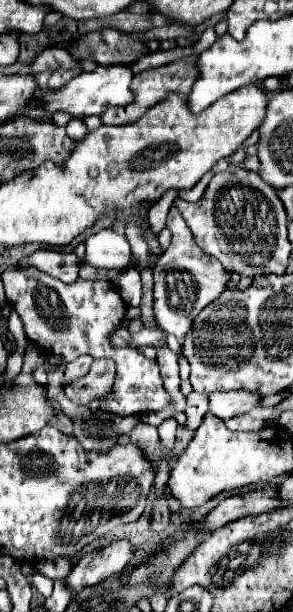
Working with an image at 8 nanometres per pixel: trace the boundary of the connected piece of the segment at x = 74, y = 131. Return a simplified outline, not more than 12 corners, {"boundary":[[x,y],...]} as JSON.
{"boundary":[[69,121],[67,135],[81,141],[87,135],[83,121]]}

